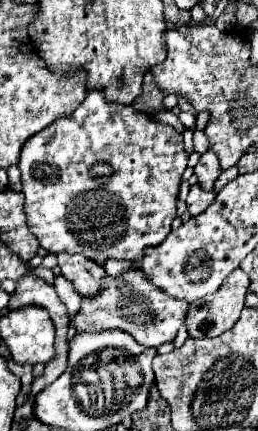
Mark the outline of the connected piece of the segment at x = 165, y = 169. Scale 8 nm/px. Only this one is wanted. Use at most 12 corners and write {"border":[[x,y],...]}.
{"border":[[89,91],[19,169],[49,253],[141,261],[183,137]]}

